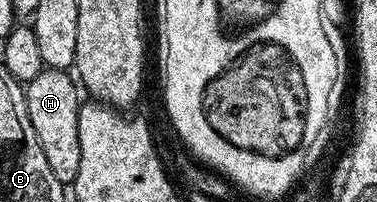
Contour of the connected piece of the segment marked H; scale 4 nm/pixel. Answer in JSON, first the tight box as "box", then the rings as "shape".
{"box":[24,68,80,184],"shape":[[[43,68],[36,80],[25,83],[24,89],[28,120],[32,120],[36,140],[40,140],[40,148],[44,148],[44,160],[48,160],[48,168],[52,168],[56,180],[72,184],[80,168],[79,83],[65,70]]]}

